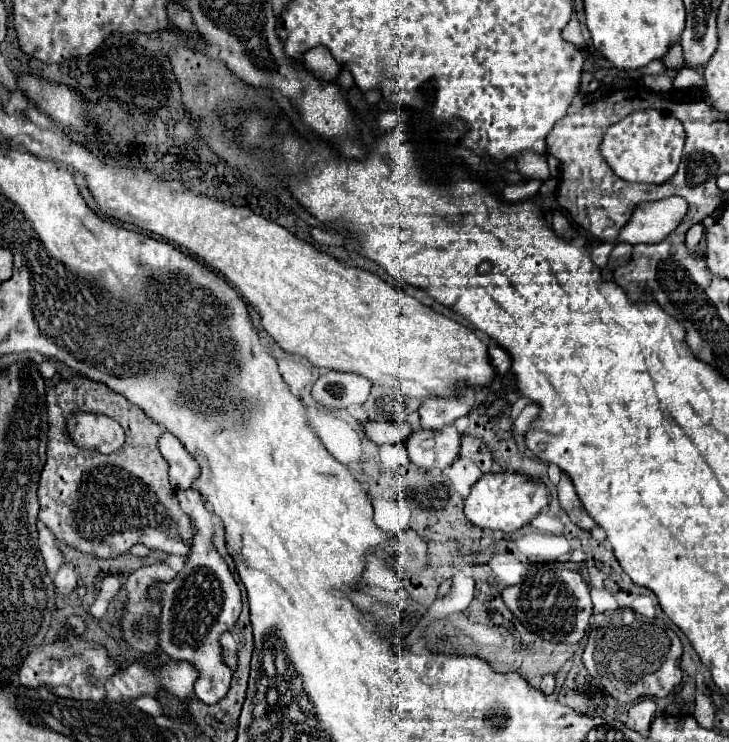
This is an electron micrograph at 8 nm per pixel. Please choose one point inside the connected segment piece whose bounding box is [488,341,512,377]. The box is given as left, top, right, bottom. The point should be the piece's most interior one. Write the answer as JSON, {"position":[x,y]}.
{"position":[500,358]}

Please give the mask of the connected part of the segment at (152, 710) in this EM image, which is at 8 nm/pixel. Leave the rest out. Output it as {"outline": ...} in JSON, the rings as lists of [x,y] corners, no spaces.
{"outline":[[[140,697],[140,699],[136,699],[134,701],[144,713],[148,713],[148,715],[154,715],[154,717],[158,717],[158,715],[164,715],[164,709],[162,709],[162,705],[154,699],[154,697]]]}

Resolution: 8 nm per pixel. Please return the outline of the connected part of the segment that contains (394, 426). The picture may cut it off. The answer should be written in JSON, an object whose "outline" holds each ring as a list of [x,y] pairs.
{"outline":[[[370,421],[364,425],[368,439],[378,445],[400,443],[412,435],[412,427],[408,423],[388,423],[388,421]]]}

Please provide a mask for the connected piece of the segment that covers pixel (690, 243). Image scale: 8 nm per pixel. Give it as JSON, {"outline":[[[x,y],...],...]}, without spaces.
{"outline":[[[702,223],[692,225],[692,227],[688,229],[688,233],[686,233],[686,247],[688,247],[688,249],[694,249],[694,247],[702,241],[702,237],[704,237],[704,225],[702,225]]]}

